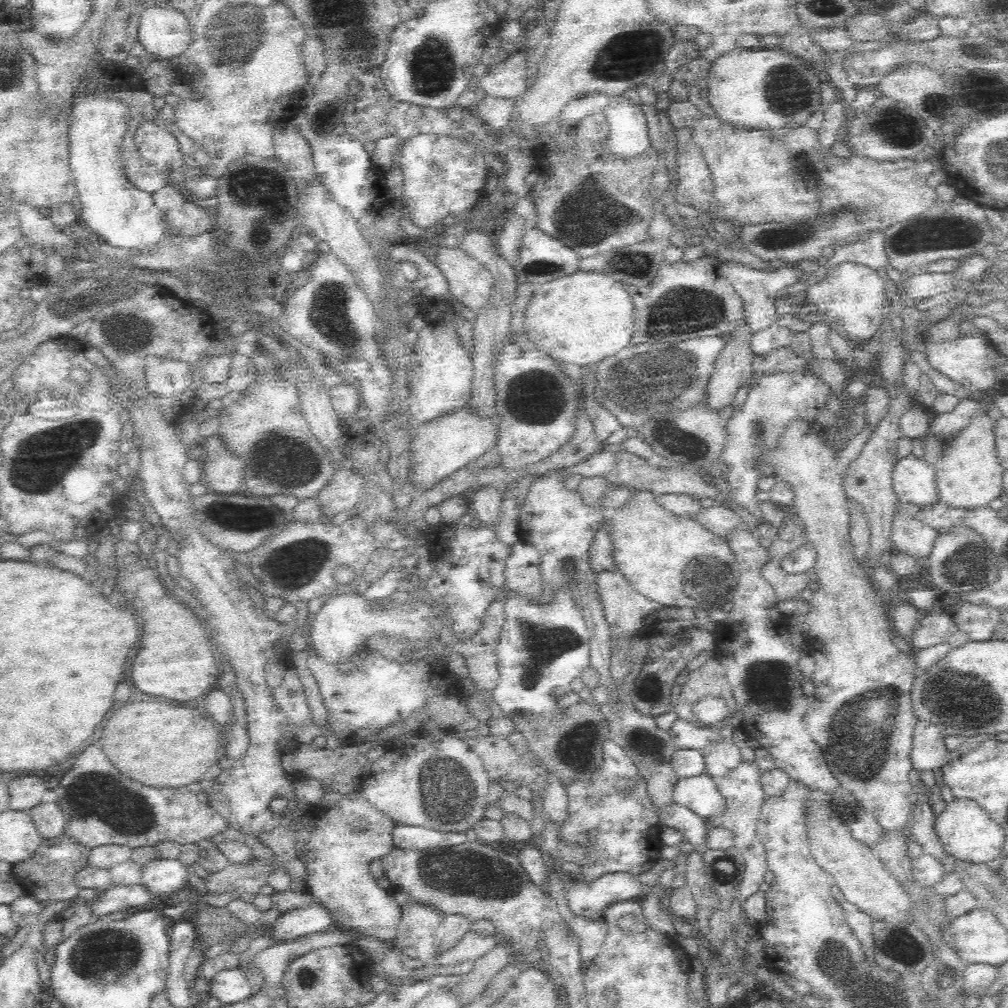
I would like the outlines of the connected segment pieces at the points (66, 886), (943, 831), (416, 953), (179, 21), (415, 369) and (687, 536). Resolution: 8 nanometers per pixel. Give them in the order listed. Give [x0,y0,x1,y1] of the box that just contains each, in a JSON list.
[[11,833,90,908],[934,798,1004,863],[391,902,443,961],[136,8,193,63],[405,324,473,424],[604,490,737,609]]

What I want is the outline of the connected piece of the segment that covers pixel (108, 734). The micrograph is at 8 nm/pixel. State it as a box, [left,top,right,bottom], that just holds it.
[100,702,223,788]

